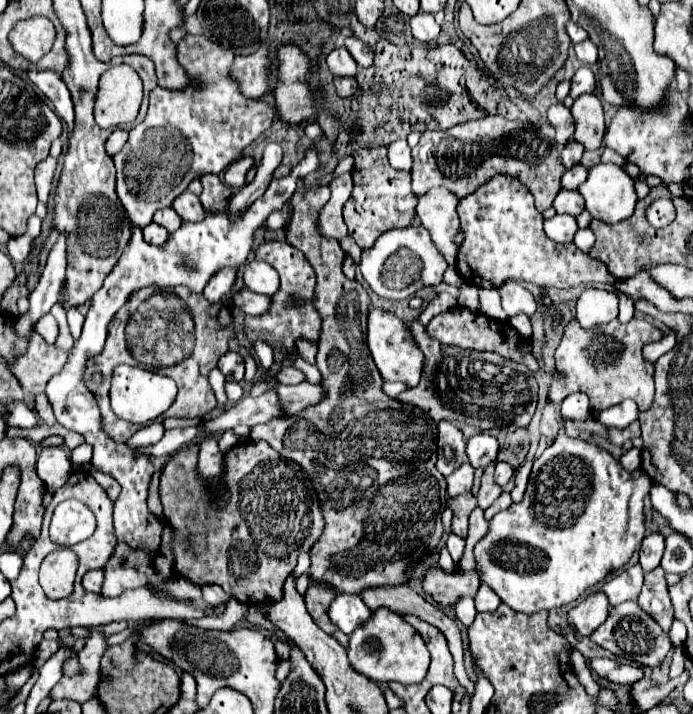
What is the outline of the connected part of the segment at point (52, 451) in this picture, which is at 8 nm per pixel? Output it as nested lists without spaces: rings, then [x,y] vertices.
[[[61,446],[43,448],[37,460],[37,474],[45,482],[49,494],[55,494],[59,486],[63,486],[71,474],[71,462]]]

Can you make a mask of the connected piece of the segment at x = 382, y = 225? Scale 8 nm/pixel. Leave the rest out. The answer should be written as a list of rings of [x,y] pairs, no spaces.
[[[385,148],[359,150],[353,156],[355,170],[351,174],[355,186],[349,200],[343,206],[343,218],[349,228],[349,236],[355,238],[359,248],[369,248],[385,230],[405,228],[413,224],[417,196],[413,196],[409,172],[399,172],[389,166]]]

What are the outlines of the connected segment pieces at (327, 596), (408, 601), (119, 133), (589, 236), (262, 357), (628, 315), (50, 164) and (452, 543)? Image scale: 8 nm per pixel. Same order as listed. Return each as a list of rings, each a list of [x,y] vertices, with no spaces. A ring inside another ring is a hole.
[[[311,584],[305,594],[306,607],[307,610],[309,610],[309,614],[311,614],[311,618],[315,620],[315,624],[317,624],[323,632],[331,634],[339,644],[347,646],[349,636],[343,634],[341,630],[337,630],[337,626],[333,626],[333,624],[329,622],[329,618],[325,618],[325,610],[329,608],[329,602],[331,602],[333,598],[335,598],[335,594],[333,594],[333,590],[329,590],[329,586]]]
[[[395,584],[395,586],[375,586],[375,588],[365,588],[361,594],[361,600],[371,608],[371,610],[377,610],[377,608],[381,608],[381,606],[385,606],[385,608],[389,608],[389,610],[393,610],[393,612],[397,612],[397,614],[413,614],[413,616],[417,616],[417,618],[421,618],[421,620],[425,620],[425,622],[429,622],[429,624],[433,624],[435,628],[439,628],[443,634],[445,634],[445,638],[447,638],[447,642],[449,642],[449,650],[451,650],[451,654],[453,654],[453,658],[455,658],[455,676],[457,676],[457,680],[459,680],[459,684],[467,690],[467,694],[471,696],[473,692],[475,692],[475,684],[467,678],[467,674],[465,674],[465,668],[463,668],[463,646],[461,646],[461,634],[459,634],[459,628],[457,628],[457,624],[439,608],[439,606],[435,606],[435,604],[431,604],[431,602],[427,602],[423,596],[419,596],[419,594],[415,594],[407,584]]]
[[[115,130],[111,136],[109,136],[109,140],[105,142],[105,150],[109,152],[109,156],[115,156],[121,148],[123,148],[123,144],[127,142],[127,132],[125,130]]]
[[[585,228],[585,230],[577,230],[573,242],[579,246],[579,250],[589,252],[591,246],[593,246],[593,242],[595,242],[595,236],[593,236],[593,232],[591,232],[589,228]]]
[[[263,340],[259,342],[255,342],[255,346],[253,346],[253,350],[255,350],[255,354],[257,354],[257,358],[259,358],[259,362],[269,370],[271,368],[271,358],[273,358],[273,348],[271,346],[267,346]]]
[[[620,291],[616,292],[616,295],[619,298],[619,314],[617,318],[620,322],[626,324],[634,317],[634,303],[629,297]]]
[[[47,158],[43,162],[37,164],[35,168],[35,186],[37,186],[37,196],[43,204],[47,204],[49,200],[49,192],[51,192],[51,184],[57,167],[57,160],[55,158]]]
[[[451,533],[449,534],[448,539],[446,541],[446,549],[451,555],[451,558],[453,558],[455,566],[459,566],[461,558],[463,558],[463,552],[465,552],[465,540]]]

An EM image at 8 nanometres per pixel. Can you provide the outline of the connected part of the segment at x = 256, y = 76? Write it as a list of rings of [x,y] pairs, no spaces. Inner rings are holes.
[[[263,44],[255,54],[235,56],[229,74],[237,80],[239,90],[245,98],[259,98],[267,92],[267,46]]]

